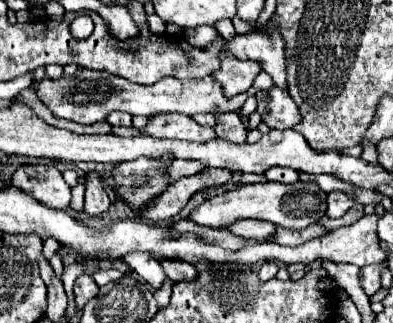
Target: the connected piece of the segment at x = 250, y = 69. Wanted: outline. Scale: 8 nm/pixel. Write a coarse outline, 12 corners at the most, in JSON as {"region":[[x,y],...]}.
{"region":[[218,54],[220,68],[210,76],[226,98],[246,92],[262,70],[256,62]]}

